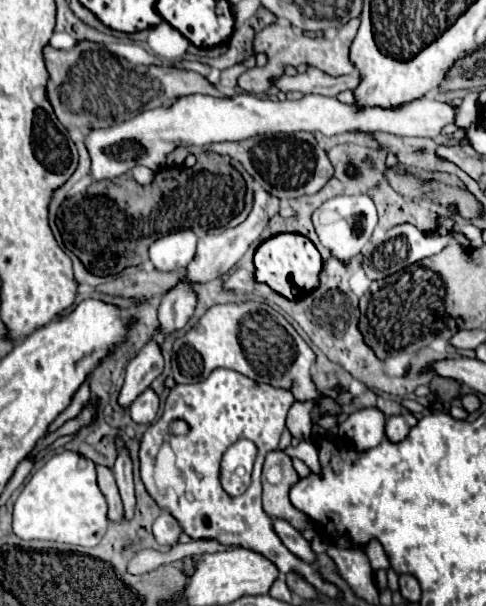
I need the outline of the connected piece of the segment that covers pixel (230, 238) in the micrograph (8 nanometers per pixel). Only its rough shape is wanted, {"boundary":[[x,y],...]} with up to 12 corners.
{"boundary":[[257,188],[253,210],[235,228],[199,240],[189,282],[229,272],[279,210]]}

